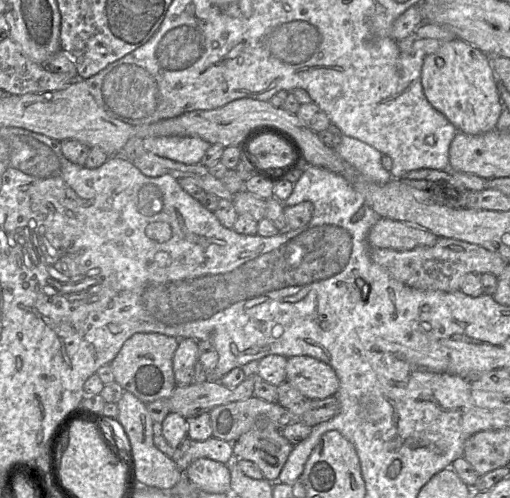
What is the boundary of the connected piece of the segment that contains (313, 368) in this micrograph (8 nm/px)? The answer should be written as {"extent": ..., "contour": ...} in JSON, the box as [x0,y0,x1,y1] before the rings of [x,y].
{"extent":[286,356,339,400],"contour":[[[310,356],[287,359],[286,382],[309,400],[332,397],[339,388],[339,380],[333,368]]]}

